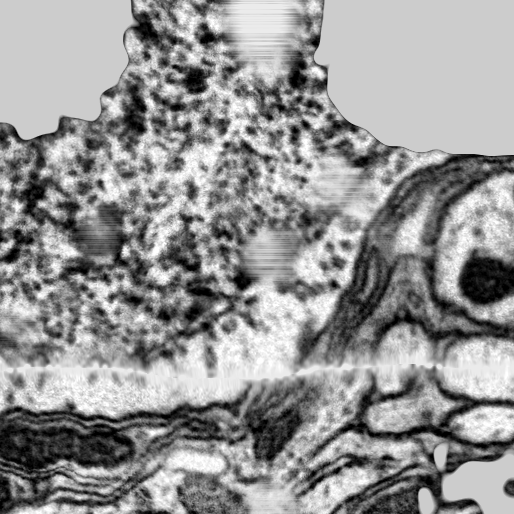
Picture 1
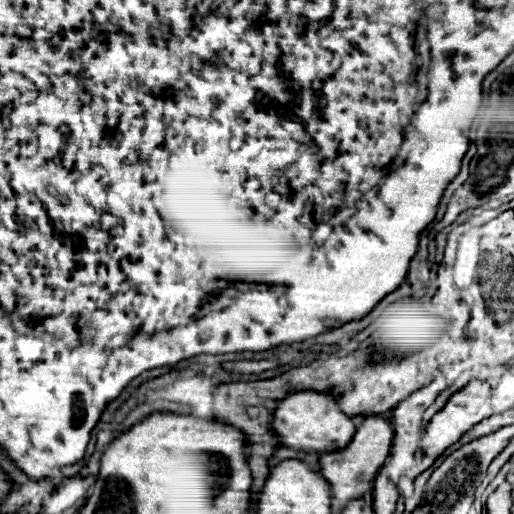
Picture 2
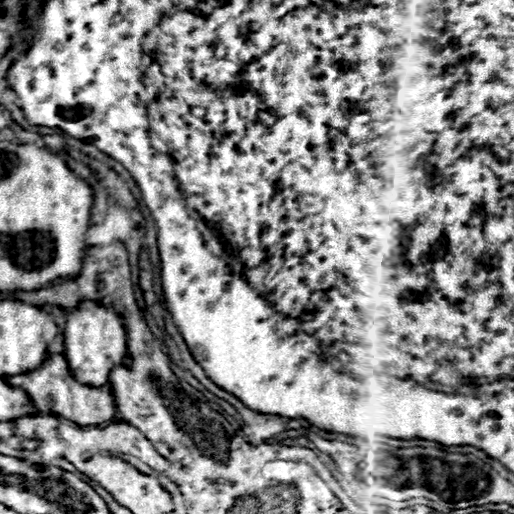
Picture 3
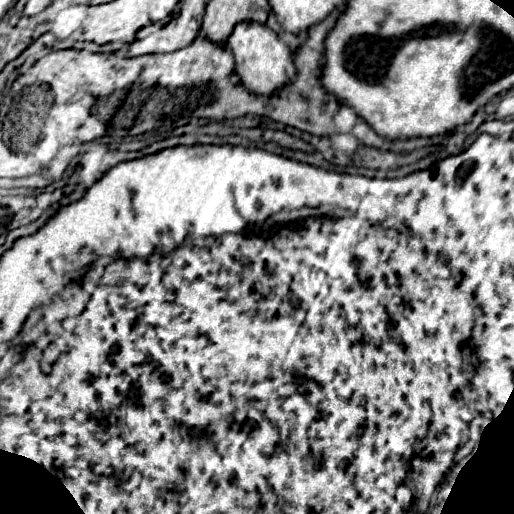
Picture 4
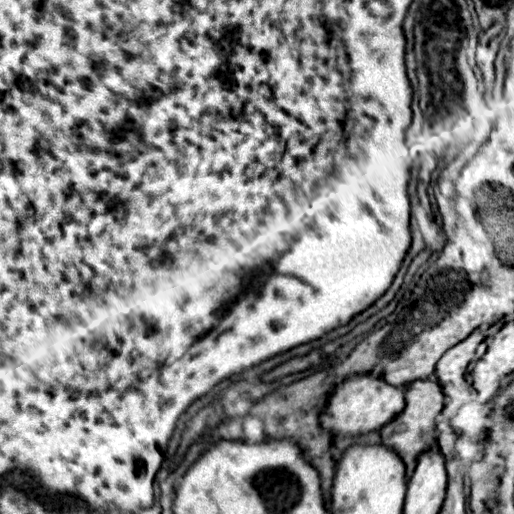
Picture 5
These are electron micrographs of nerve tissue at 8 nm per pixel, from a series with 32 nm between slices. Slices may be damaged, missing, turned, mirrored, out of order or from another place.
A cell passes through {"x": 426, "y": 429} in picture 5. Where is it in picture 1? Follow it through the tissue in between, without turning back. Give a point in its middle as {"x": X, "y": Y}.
{"x": 423, "y": 407}

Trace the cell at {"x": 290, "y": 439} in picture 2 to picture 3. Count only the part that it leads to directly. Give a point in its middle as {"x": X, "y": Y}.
{"x": 96, "y": 339}

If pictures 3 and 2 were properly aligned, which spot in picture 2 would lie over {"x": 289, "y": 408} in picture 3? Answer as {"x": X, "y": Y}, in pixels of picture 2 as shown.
{"x": 406, "y": 246}

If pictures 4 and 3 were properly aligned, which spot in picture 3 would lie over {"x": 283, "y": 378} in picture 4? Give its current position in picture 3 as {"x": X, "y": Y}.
{"x": 341, "y": 158}

